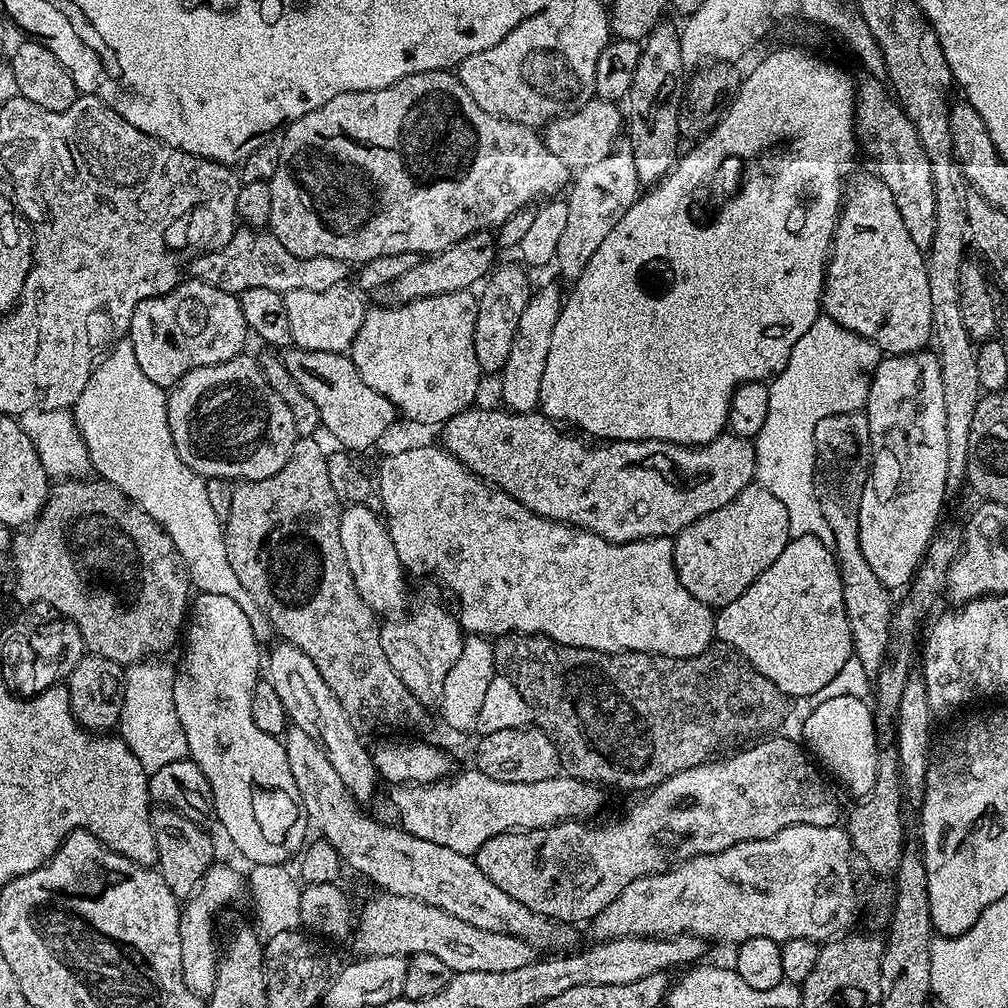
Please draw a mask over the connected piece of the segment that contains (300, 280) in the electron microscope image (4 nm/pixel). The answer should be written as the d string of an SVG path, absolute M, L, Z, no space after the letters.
M247 226L236 231L224 248L197 255L195 259L186 268L191 279L218 286L218 290L233 294L254 290L254 286L263 286L265 290L282 293L290 290L330 290L330 286L345 283L349 279L350 271L347 260L325 256L315 256L309 260L298 258L290 254L290 250L286 250L286 246L282 246L282 242L278 242L278 238L271 231L253 230Z

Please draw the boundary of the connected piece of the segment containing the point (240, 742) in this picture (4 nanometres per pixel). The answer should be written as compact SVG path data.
M201 592L191 601L182 648L183 644L184 657L180 660L180 668L178 664L175 669L174 710L186 734L188 756L210 782L216 807L215 819L220 820L225 834L248 859L249 865L287 865L288 859L303 846L304 835L310 832L310 825L304 814L298 786L294 786L294 774L290 774L290 762L283 743L277 737L258 730L250 715L250 694L262 676L262 648L250 631L250 618L246 618L246 613L231 598Z

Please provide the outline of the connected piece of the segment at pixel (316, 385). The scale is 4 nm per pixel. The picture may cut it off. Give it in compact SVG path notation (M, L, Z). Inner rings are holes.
M293 346L283 349L282 359L286 370L290 370L290 378L298 382L302 394L318 406L323 431L328 431L340 443L337 445L341 449L361 454L374 447L387 434L388 427L398 420L395 406L378 394L378 390L362 382L362 374L358 374L351 355Z

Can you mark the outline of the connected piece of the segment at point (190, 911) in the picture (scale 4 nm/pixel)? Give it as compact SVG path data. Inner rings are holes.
M213 863L208 873L200 879L200 886L194 895L183 905L180 914L180 937L182 938L182 978L190 990L199 996L209 997L216 985L216 962L218 959L218 944L216 948L216 912L223 910L227 904L232 904L242 896L242 876L235 872L228 864Z

